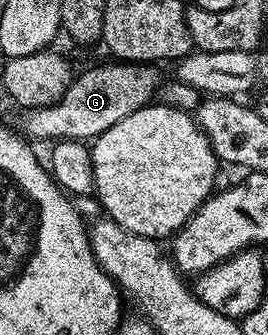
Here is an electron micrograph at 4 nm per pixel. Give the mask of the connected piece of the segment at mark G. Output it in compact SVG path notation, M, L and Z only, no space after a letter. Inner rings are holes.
M109 61L104 67L90 67L73 76L69 89L47 107L32 107L21 112L20 131L27 140L80 139L93 141L100 133L112 129L116 121L124 121L128 113L147 106L157 96L160 86L159 68L154 65Z

